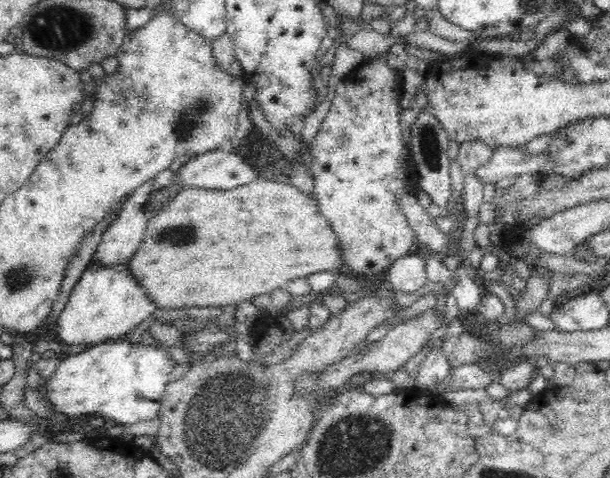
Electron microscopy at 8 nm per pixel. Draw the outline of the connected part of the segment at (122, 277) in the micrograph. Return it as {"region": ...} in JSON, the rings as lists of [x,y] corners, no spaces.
{"region":[[[94,258],[74,286],[57,319],[57,339],[66,345],[90,347],[102,341],[122,339],[157,309],[157,305],[153,304],[145,289],[129,270],[129,261],[106,267],[100,267],[93,261]]]}

